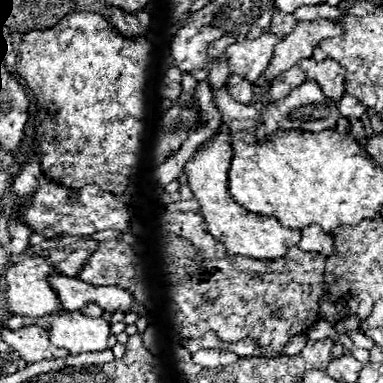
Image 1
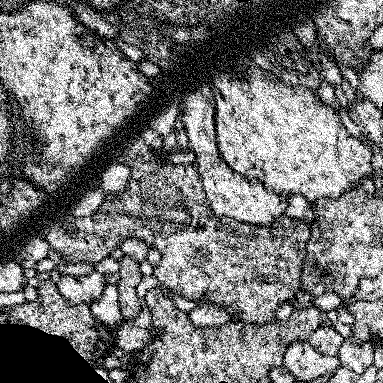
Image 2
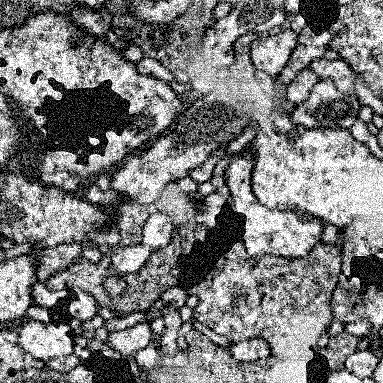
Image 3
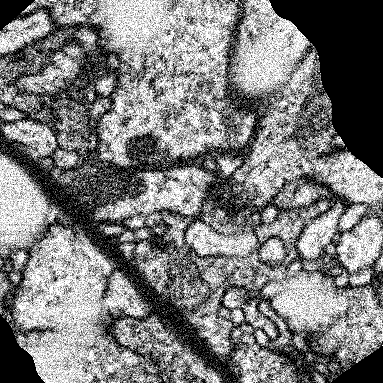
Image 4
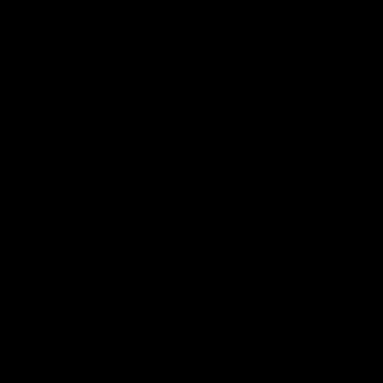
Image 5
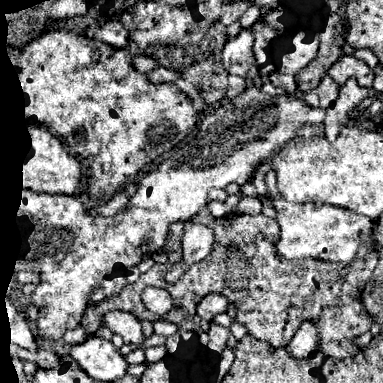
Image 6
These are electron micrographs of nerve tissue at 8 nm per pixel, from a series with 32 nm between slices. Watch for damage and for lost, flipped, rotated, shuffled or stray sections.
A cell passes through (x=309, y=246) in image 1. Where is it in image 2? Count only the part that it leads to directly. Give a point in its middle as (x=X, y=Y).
(x=300, y=208)

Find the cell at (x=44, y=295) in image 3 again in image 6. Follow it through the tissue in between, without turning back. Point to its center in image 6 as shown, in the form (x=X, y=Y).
(x=121, y=323)

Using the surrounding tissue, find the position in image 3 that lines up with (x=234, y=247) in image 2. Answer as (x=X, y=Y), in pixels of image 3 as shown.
(x=270, y=282)

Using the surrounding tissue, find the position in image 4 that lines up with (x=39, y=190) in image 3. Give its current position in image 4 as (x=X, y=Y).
(x=270, y=125)

